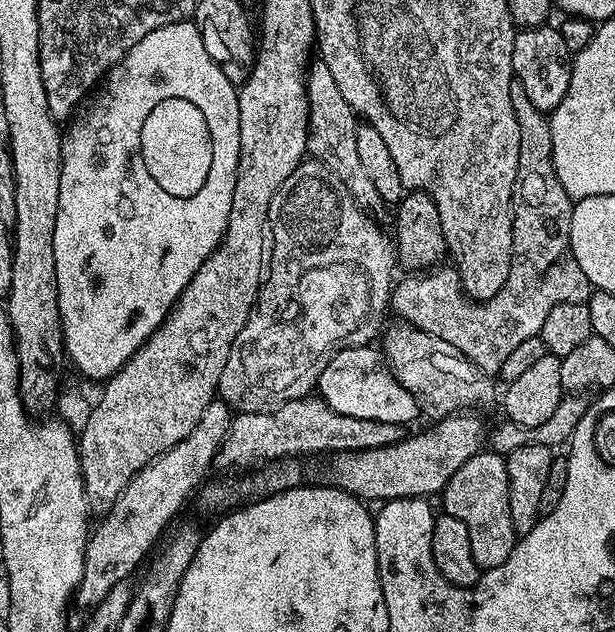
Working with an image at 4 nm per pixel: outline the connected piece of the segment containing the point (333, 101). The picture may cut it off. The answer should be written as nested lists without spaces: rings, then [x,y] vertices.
[[[316,62],[309,67],[306,77],[308,93],[308,156],[321,160],[338,179],[344,183],[343,191],[351,196],[361,208],[372,210],[375,204],[381,203],[380,195],[374,190],[370,178],[366,178],[366,170],[362,170],[362,162],[358,159],[356,143],[356,111],[342,98],[342,90],[338,90],[338,82],[330,75],[330,66]]]

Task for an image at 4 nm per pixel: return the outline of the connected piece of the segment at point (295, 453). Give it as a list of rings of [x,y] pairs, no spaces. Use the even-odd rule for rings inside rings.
[[[309,394],[300,400],[279,404],[270,412],[242,412],[235,415],[230,430],[216,451],[215,467],[256,470],[265,464],[289,458],[316,456],[319,452],[361,452],[385,448],[404,439],[405,429],[390,422],[370,422],[338,414],[326,401]]]

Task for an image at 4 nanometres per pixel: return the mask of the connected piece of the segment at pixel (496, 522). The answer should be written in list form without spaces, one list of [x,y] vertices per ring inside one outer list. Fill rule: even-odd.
[[[481,450],[462,462],[454,478],[446,482],[442,499],[443,511],[458,518],[466,525],[466,530],[470,530],[470,551],[474,553],[477,566],[482,570],[497,568],[510,558],[518,537],[510,518],[508,462],[501,453]]]

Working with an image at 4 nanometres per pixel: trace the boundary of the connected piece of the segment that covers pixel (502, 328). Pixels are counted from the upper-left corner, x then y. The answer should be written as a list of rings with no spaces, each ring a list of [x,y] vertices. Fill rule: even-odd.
[[[518,83],[512,85],[512,101],[514,102],[514,118],[518,118],[520,131],[520,153],[518,154],[518,174],[512,195],[512,265],[506,278],[506,286],[494,294],[494,298],[473,302],[464,294],[464,287],[455,267],[437,266],[430,274],[408,274],[405,280],[392,289],[390,301],[391,311],[401,316],[405,325],[429,332],[431,336],[442,338],[442,342],[450,342],[454,350],[465,356],[474,366],[489,374],[499,373],[502,362],[510,358],[510,353],[526,338],[539,336],[542,322],[546,322],[550,310],[559,304],[587,304],[593,294],[593,286],[582,274],[582,266],[578,266],[578,258],[574,258],[570,246],[570,218],[574,201],[562,190],[562,182],[558,182],[556,171],[552,165],[552,131],[548,125],[549,117],[539,112],[526,98],[526,90]]]

